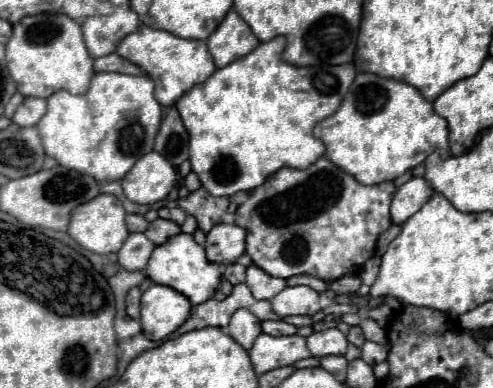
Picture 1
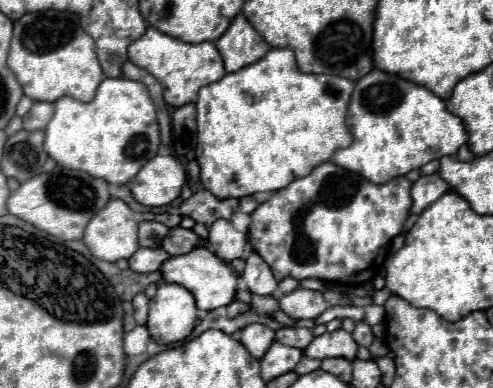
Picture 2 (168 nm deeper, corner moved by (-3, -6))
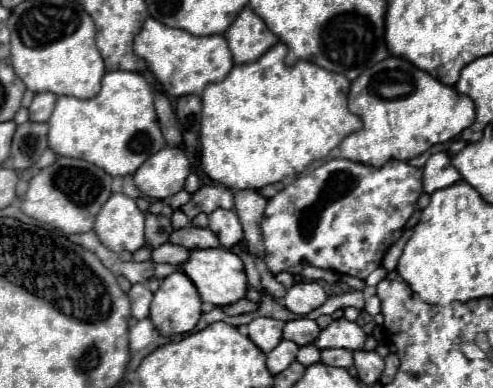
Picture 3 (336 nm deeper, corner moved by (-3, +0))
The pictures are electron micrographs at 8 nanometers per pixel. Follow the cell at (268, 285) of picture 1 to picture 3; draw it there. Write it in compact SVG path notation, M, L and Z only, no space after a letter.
M237 190L235 192L235 212L241 220L245 238L247 238L247 248L251 254L263 258L263 238L261 238L261 218L265 210L267 200L257 192L257 190Z

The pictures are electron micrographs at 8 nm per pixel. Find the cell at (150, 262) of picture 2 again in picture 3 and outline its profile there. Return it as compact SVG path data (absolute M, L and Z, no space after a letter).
M167 242L167 244L163 244L163 246L159 246L159 248L153 250L151 260L153 260L153 262L169 262L169 264L173 264L173 266L181 266L181 264L187 262L189 254L191 254L191 250Z

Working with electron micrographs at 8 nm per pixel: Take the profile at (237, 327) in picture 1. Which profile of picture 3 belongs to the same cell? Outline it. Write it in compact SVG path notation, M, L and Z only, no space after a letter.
M255 318L249 326L247 326L247 334L249 338L267 354L271 352L279 342L281 342L281 332L283 332L283 322L275 320L275 318Z

